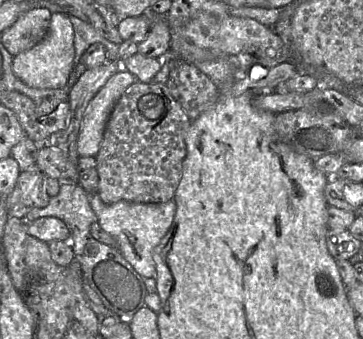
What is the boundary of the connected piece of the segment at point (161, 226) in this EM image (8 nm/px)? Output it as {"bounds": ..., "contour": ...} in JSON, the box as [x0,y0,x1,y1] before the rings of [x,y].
{"bounds":[90,193,176,278],"contour":[[[98,193],[90,194],[93,194],[90,196],[90,206],[97,216],[97,222],[105,232],[114,237],[116,248],[122,256],[140,276],[155,278],[156,267],[153,260],[153,250],[173,222],[176,213],[174,199],[165,203],[134,203],[122,200],[107,204],[101,200]]]}

